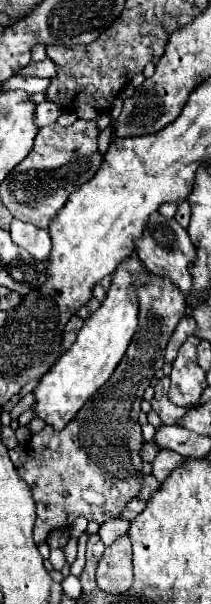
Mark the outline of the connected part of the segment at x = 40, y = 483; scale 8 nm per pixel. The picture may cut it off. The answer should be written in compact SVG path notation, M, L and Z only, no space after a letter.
M150 274L148 282L142 280L142 286L138 288L138 300L140 300L140 324L138 330L128 346L128 352L124 360L118 364L110 380L82 406L82 410L76 414L76 418L64 428L54 430L52 426L46 426L42 432L34 434L26 446L28 458L18 468L20 478L30 486L36 502L36 524L34 524L34 542L42 544L46 542L48 534L56 528L70 526L78 516L84 516L88 520L96 520L98 524L118 518L120 510L128 504L130 498L134 498L140 492L142 486L142 458L140 458L140 446L142 446L142 430L138 424L140 414L140 402L144 390L150 386L152 376L158 368L164 364L164 348L168 344L168 338L172 330L176 328L178 320L186 314L186 300L182 292L168 280Z

